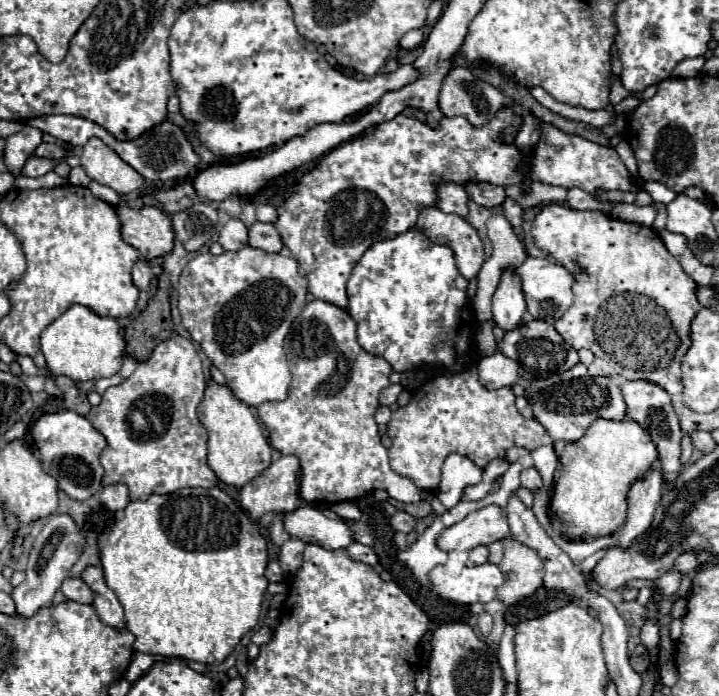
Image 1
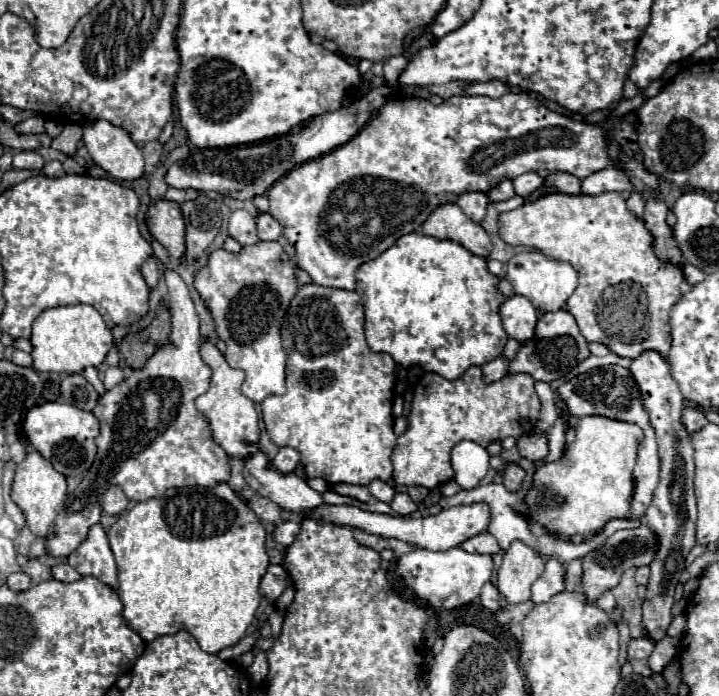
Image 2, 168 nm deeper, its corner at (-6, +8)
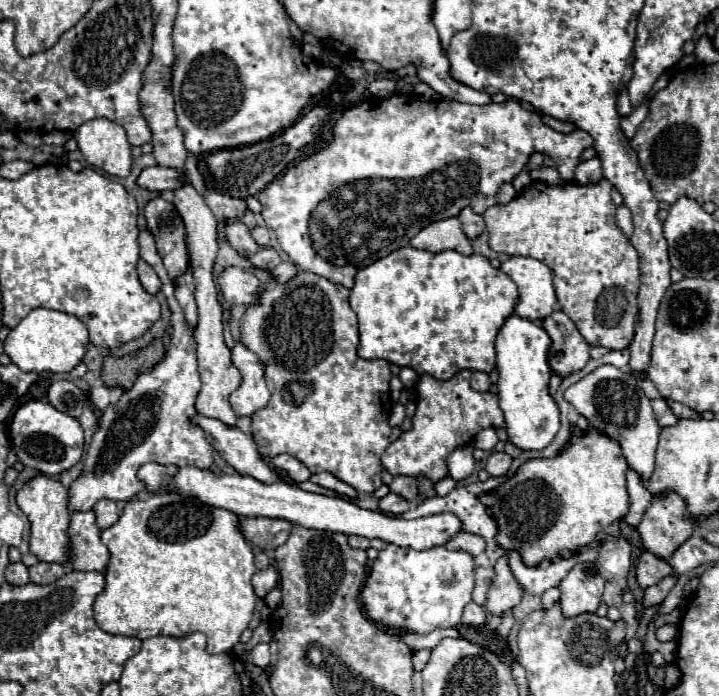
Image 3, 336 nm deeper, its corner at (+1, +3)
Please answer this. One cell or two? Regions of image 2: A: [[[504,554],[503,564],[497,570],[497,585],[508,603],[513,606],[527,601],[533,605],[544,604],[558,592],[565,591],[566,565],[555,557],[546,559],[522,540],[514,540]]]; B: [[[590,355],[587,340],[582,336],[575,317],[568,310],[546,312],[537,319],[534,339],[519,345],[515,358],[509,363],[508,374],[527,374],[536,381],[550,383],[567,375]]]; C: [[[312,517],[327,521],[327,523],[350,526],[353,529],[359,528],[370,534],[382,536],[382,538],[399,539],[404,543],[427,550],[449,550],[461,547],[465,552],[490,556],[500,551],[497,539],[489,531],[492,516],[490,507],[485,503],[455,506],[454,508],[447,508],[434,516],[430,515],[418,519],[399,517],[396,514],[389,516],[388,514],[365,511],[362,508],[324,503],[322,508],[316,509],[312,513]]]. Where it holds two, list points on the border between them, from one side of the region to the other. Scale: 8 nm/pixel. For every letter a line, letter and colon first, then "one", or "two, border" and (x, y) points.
A: two, border (546, 559), (544, 570), (531, 585), (530, 600)
B: one
C: two, border (488, 531), (472, 535), (460, 546)

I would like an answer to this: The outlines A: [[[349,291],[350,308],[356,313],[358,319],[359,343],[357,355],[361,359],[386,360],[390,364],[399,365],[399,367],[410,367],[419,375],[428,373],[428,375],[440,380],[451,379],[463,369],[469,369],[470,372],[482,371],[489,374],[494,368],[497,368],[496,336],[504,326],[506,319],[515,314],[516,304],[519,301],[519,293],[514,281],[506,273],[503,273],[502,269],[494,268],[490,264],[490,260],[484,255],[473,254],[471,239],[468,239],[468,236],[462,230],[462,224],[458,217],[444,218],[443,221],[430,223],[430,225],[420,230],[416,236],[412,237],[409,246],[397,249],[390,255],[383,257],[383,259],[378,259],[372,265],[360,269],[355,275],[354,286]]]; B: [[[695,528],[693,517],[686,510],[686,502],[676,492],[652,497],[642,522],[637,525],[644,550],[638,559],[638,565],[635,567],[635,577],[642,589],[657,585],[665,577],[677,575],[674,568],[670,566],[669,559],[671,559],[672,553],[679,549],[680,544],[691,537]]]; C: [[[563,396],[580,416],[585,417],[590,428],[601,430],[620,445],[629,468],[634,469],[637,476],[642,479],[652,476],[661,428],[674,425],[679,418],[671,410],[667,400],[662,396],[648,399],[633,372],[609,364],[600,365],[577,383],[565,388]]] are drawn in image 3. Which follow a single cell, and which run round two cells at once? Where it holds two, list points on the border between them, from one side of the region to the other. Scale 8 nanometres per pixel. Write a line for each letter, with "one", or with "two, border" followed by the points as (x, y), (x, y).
A: two, border (409, 246), (433, 253), (449, 249), (466, 255), (472, 254)
B: two, border (644, 550), (659, 554), (668, 560)
C: two, border (650, 400), (649, 404), (660, 428)

